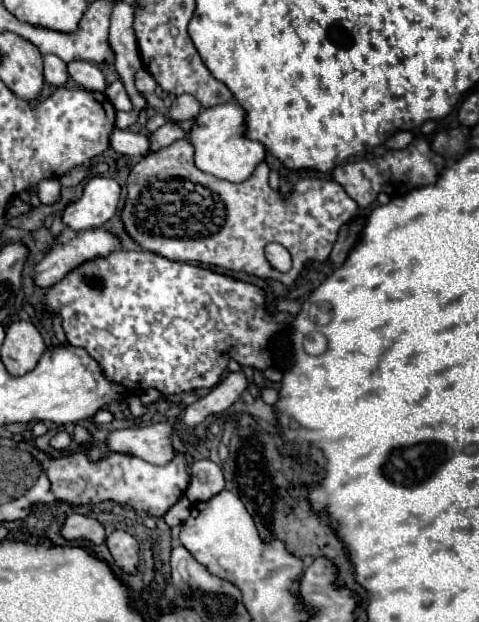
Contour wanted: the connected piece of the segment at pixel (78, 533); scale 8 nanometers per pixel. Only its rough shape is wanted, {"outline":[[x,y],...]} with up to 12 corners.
{"outline":[[70,515],[60,533],[66,539],[104,541],[98,521],[84,515]]}

